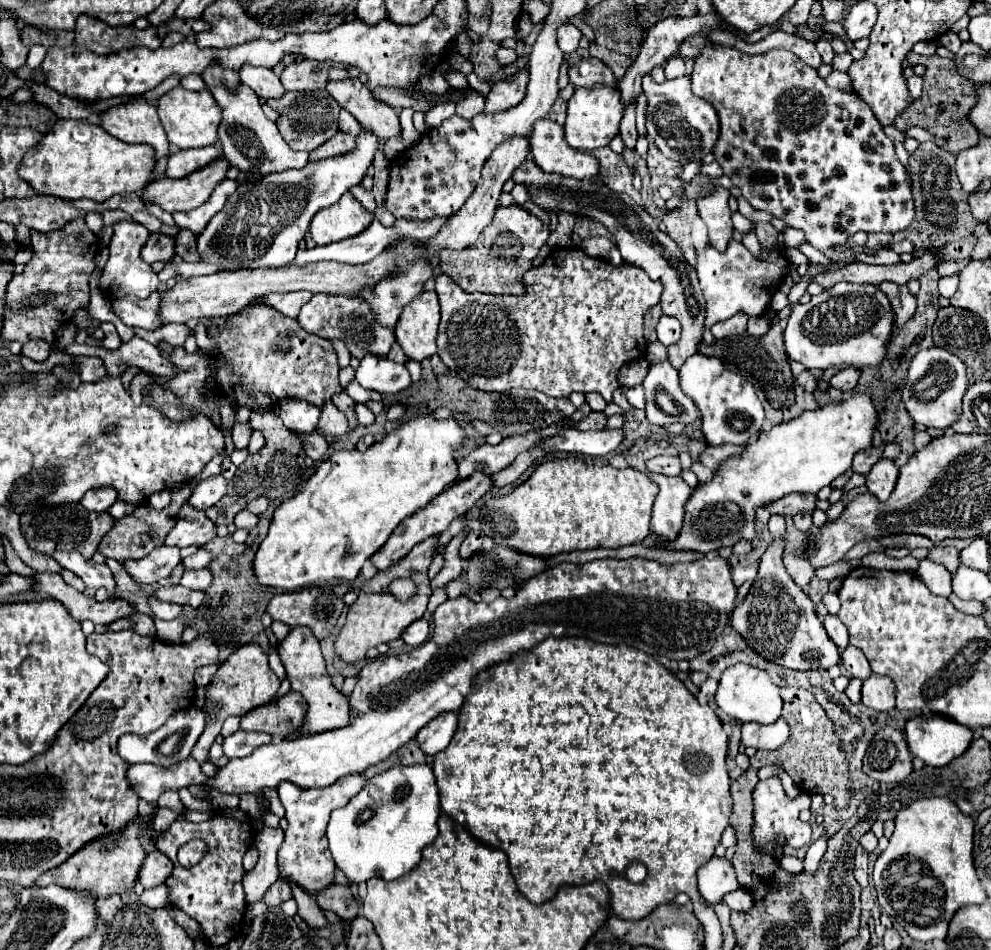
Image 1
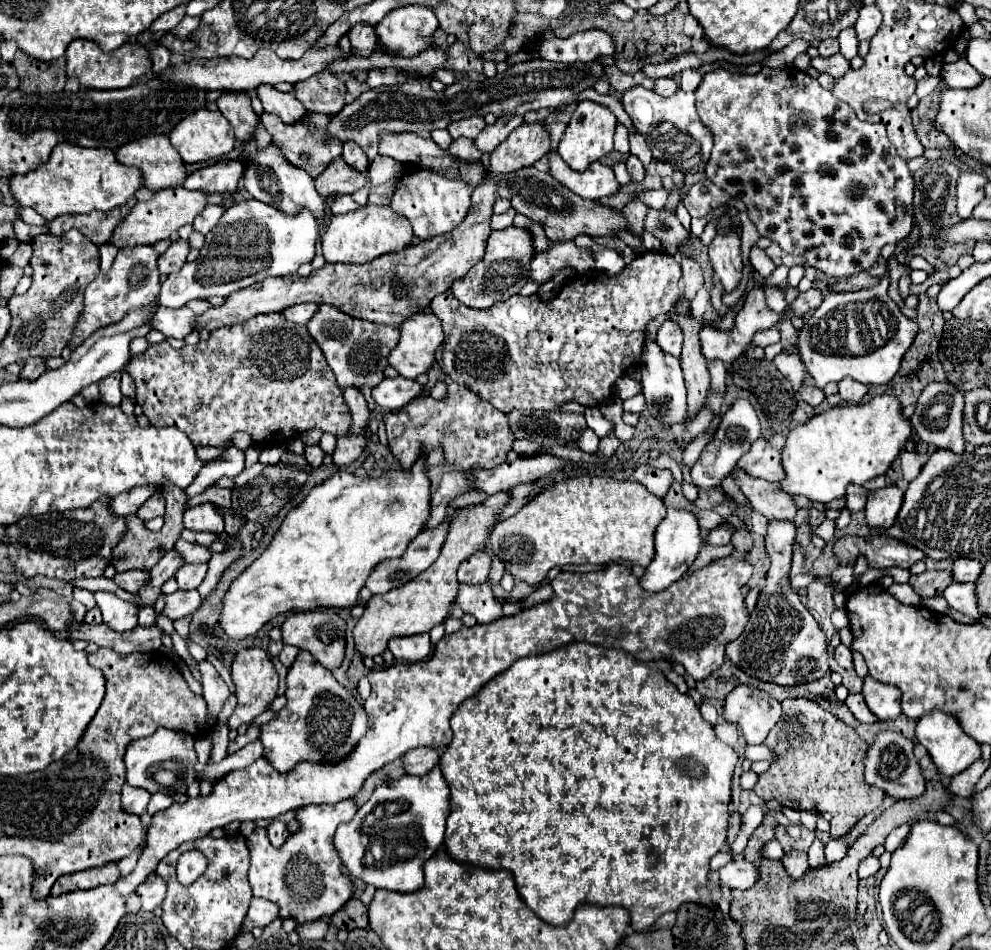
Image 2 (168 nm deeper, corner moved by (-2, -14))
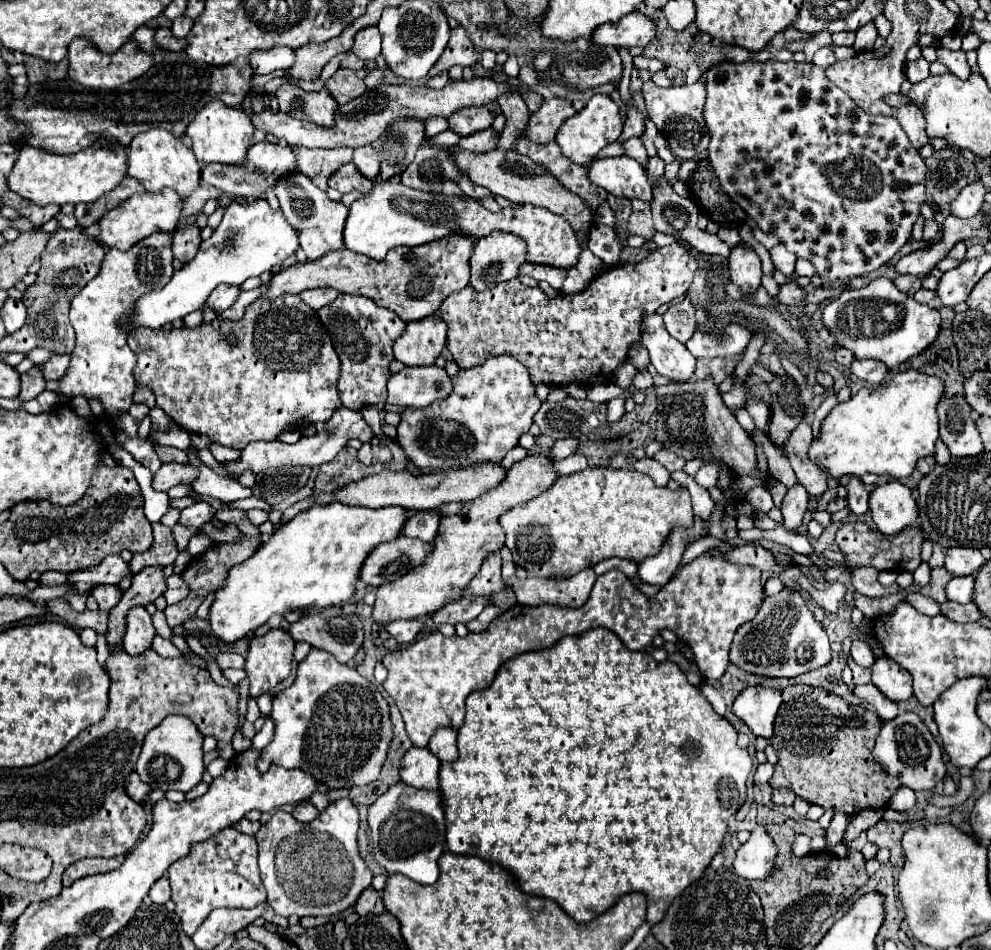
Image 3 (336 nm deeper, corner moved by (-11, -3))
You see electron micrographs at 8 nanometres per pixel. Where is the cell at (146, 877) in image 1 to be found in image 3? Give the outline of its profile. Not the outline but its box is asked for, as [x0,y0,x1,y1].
[149,877,171,903]

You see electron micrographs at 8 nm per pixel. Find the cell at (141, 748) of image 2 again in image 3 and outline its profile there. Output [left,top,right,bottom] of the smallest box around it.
[135,715,205,793]

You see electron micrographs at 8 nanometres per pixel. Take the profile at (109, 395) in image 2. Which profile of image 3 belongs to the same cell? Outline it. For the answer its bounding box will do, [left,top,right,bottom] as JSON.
[59,233,173,413]

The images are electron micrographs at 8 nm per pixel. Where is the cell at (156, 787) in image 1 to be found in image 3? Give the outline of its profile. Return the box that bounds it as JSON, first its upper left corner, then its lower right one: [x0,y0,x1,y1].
[125,771,153,801]

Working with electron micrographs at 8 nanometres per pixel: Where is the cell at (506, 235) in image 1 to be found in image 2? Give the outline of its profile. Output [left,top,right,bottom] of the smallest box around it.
[452,228,534,308]

